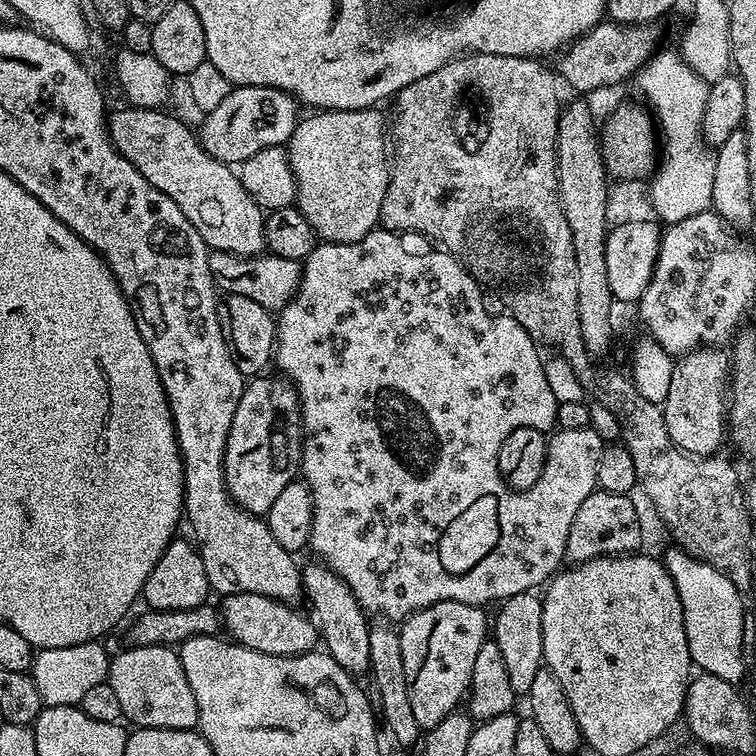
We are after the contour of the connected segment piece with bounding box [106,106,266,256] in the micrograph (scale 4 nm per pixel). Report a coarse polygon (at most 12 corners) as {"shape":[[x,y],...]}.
{"shape":[[109,111],[112,145],[214,252],[265,251],[265,209],[171,111]]}

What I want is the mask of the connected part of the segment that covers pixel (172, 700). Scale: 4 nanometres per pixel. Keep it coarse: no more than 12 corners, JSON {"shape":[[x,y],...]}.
{"shape":[[179,651],[109,659],[106,681],[136,728],[195,729]]}

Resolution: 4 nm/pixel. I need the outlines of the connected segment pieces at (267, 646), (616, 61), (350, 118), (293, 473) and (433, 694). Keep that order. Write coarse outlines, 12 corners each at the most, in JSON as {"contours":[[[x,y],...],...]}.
{"contours":[[[235,592],[223,631],[262,654],[317,647],[311,615],[262,594]],[[655,23],[595,24],[559,53],[576,91],[622,83],[657,51]],[[379,107],[316,110],[286,143],[295,207],[326,244],[380,224]],[[245,383],[224,451],[238,507],[267,517],[297,479],[300,397]],[[443,600],[399,625],[421,730],[465,699],[485,609]]]}

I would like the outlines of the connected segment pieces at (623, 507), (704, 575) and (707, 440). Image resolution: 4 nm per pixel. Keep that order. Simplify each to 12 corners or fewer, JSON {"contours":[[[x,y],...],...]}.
{"contours":[[[628,494],[578,506],[564,559],[632,554],[644,540]],[[677,546],[674,578],[690,658],[734,685],[744,676],[744,596]],[[730,356],[675,357],[666,431],[691,456],[726,440]]]}

